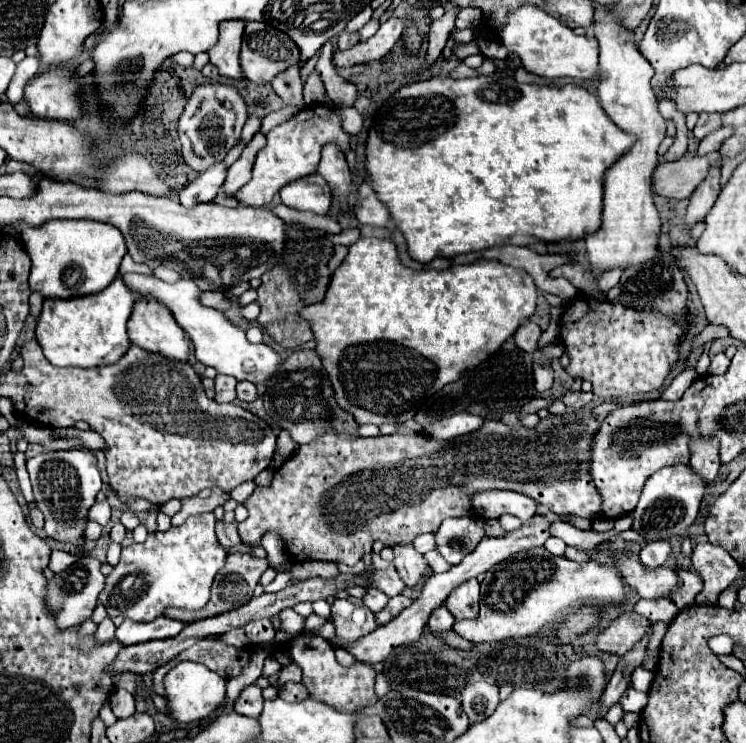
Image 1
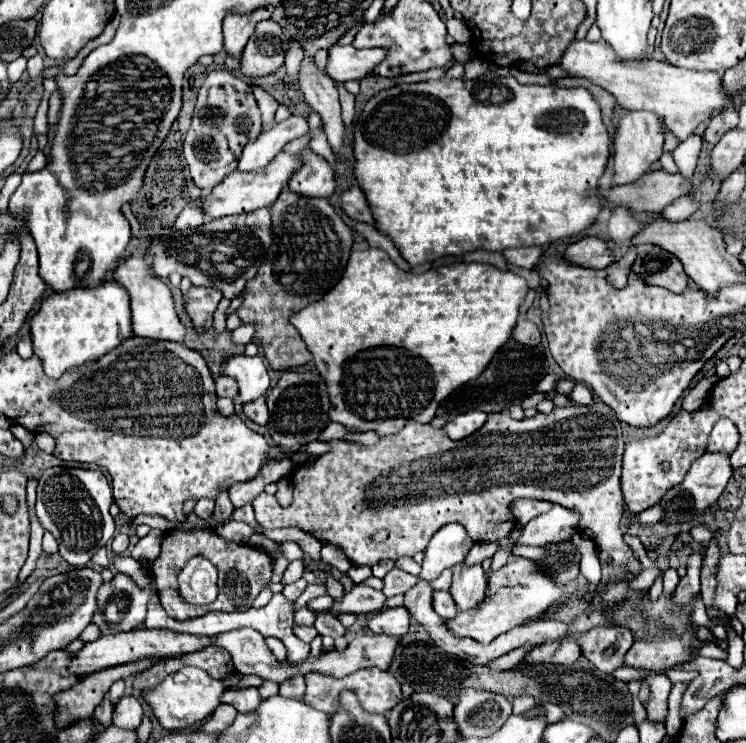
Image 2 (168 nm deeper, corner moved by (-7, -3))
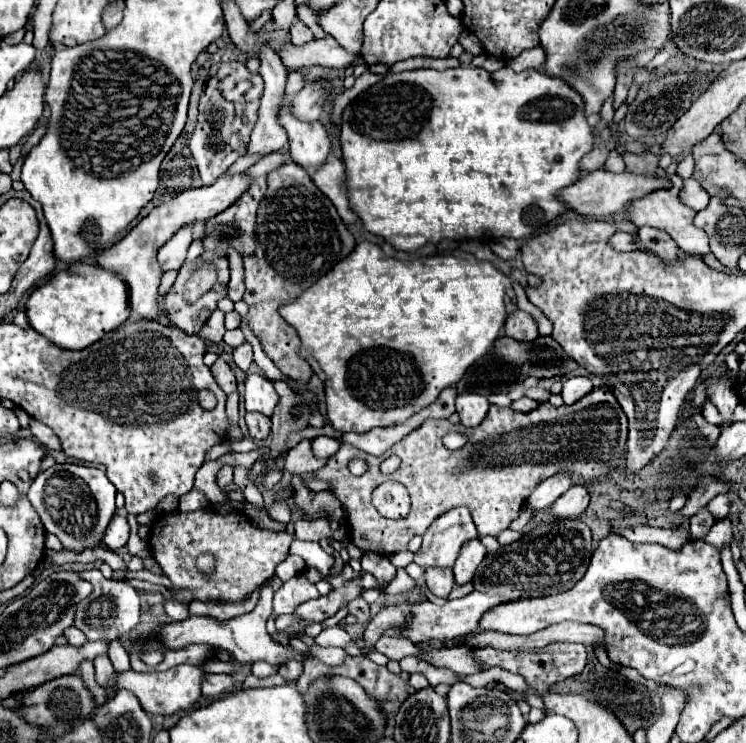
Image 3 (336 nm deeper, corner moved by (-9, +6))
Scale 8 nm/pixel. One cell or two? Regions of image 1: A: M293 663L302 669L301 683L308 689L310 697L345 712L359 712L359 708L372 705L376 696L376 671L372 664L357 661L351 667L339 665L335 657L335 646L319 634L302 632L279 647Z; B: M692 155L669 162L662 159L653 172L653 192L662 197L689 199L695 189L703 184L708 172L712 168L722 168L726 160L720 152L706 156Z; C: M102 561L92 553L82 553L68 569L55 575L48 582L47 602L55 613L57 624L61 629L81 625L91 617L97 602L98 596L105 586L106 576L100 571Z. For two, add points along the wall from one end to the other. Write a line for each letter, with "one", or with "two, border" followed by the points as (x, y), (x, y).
A: one
B: one
C: one

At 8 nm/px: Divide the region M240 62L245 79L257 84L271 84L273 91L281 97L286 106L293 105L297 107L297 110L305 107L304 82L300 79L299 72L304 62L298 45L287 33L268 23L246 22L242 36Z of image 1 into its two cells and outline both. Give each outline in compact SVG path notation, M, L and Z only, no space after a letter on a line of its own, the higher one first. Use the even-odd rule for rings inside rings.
M259 21L246 22L242 36L240 62L245 79L257 84L271 84L276 75L293 66L301 67L304 63L298 45L287 33Z
M293 66L286 71L276 75L271 82L273 91L286 103L286 106L293 105L297 110L305 107L303 100L303 84L300 79L299 66Z

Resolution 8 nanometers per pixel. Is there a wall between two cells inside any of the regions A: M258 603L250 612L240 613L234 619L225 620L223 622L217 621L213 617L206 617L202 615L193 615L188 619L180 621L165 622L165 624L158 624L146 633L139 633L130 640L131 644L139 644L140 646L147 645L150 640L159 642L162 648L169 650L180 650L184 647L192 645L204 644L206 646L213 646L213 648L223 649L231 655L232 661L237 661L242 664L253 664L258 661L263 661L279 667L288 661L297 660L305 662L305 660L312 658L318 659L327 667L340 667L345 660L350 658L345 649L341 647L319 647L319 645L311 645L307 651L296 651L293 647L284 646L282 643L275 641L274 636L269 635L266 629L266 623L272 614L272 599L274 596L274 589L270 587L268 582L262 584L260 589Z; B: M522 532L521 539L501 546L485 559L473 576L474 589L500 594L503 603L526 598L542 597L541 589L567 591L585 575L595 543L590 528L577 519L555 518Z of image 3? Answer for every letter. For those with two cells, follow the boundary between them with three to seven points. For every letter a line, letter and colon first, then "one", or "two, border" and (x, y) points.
A: one
B: one

